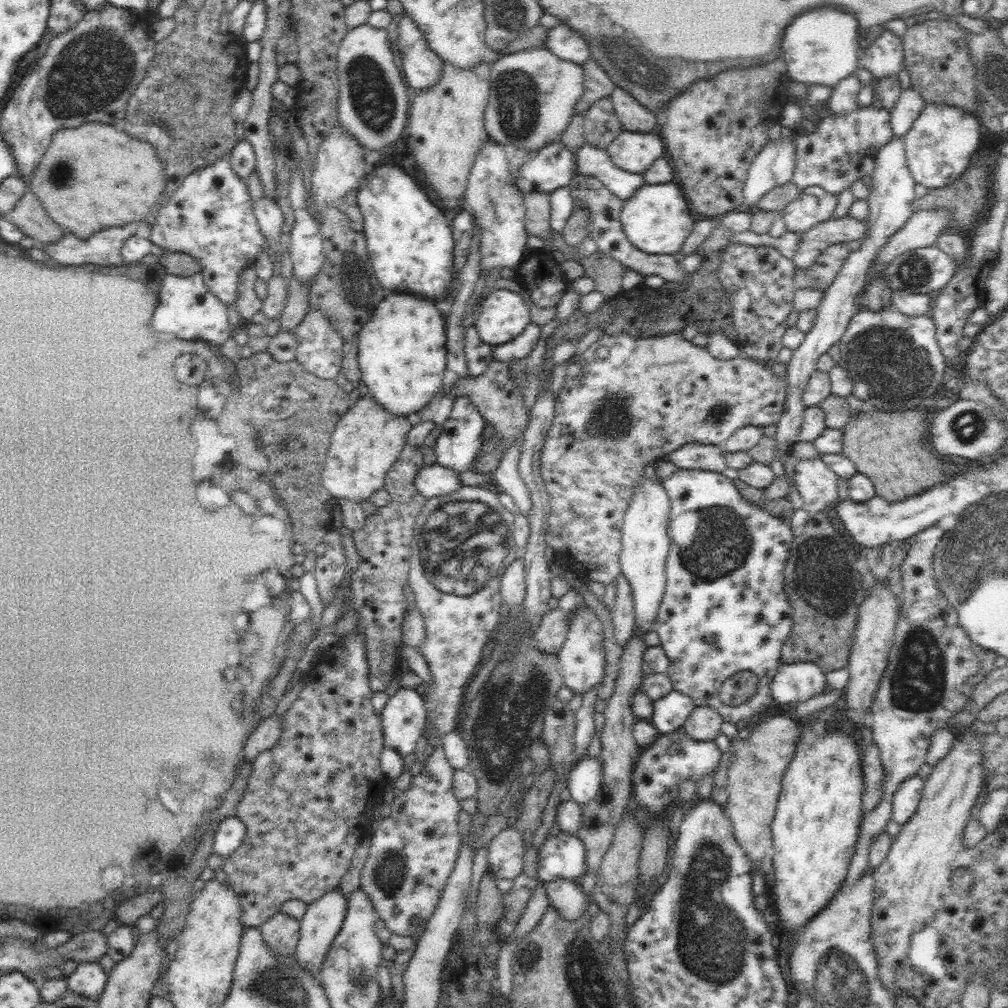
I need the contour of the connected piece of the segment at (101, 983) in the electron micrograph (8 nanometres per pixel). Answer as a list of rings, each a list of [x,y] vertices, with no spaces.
[[[86,961],[78,963],[76,970],[66,979],[67,988],[96,1001],[106,988],[107,974],[99,961]]]

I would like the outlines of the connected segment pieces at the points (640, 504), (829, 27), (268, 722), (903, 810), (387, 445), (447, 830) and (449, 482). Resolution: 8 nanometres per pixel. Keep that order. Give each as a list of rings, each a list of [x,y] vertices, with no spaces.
[[[648,476],[636,488],[629,507],[623,518],[621,573],[628,579],[631,586],[634,612],[635,632],[649,632],[657,619],[660,601],[665,593],[667,574],[666,559],[671,545],[669,524],[671,504],[664,485],[659,480]]]
[[[836,8],[812,10],[798,16],[784,34],[782,59],[792,81],[808,85],[836,87],[846,77],[858,69],[860,54],[858,44],[858,22],[852,14],[840,12]]]
[[[276,714],[260,720],[259,725],[250,734],[250,738],[246,740],[246,746],[244,746],[244,754],[246,754],[248,762],[253,763],[261,752],[274,747],[282,734],[282,721],[283,717],[280,718]]]
[[[917,775],[904,780],[892,799],[892,820],[900,825],[906,823],[916,812],[923,796],[925,782]]]
[[[369,394],[360,397],[342,416],[331,434],[329,449],[321,470],[321,484],[331,496],[362,502],[383,488],[385,476],[398,460],[406,444],[407,434],[415,420],[390,416]]]
[[[435,734],[431,741],[426,760],[416,768],[412,782],[405,791],[398,791],[391,806],[390,816],[384,818],[370,836],[370,848],[366,863],[362,869],[360,890],[368,896],[370,902],[391,934],[413,936],[417,932],[412,925],[412,918],[417,916],[421,920],[421,928],[425,930],[427,922],[436,910],[446,882],[454,870],[461,849],[461,835],[458,832],[458,814],[461,802],[453,794],[454,769],[446,759],[442,736]]]
[[[438,463],[424,465],[418,471],[414,484],[416,490],[427,499],[452,494],[461,487],[457,474],[455,470]]]

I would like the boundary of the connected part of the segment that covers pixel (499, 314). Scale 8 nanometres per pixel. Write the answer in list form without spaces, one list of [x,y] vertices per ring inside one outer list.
[[[515,289],[492,290],[480,304],[480,316],[472,331],[492,347],[518,338],[531,323],[530,310]]]

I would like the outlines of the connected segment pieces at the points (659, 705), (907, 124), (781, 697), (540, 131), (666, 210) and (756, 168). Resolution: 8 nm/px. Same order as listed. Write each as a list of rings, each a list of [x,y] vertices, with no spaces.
[[[674,689],[655,700],[653,705],[653,713],[649,720],[660,733],[677,731],[696,708],[688,695]]]
[[[914,88],[904,89],[894,108],[889,110],[890,122],[895,138],[903,139],[910,130],[925,102],[921,94]]]
[[[781,663],[770,690],[772,696],[780,703],[801,703],[823,692],[826,686],[826,674],[817,664]]]
[[[546,46],[501,55],[491,66],[489,81],[490,94],[485,110],[485,129],[489,138],[504,147],[511,145],[534,152],[553,142],[556,136],[561,136],[585,91],[583,66],[558,58]]]
[[[646,183],[624,201],[621,223],[627,239],[638,250],[648,254],[676,254],[692,232],[695,221],[690,206],[679,185],[674,183]]]
[[[794,137],[783,141],[769,139],[754,157],[743,188],[742,209],[751,210],[767,192],[786,187],[794,172]]]

